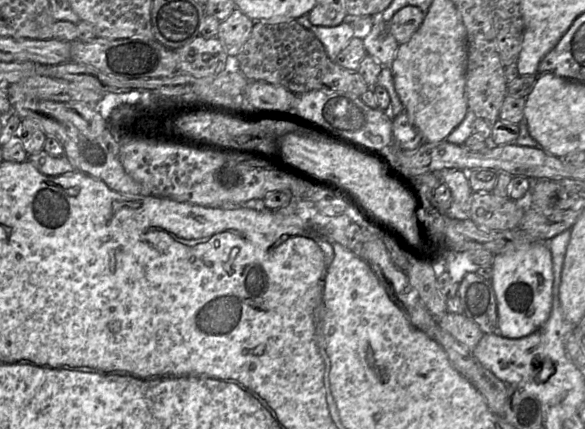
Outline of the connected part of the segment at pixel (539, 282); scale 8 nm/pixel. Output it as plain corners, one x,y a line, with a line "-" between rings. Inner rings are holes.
536,242
527,249
494,256
492,285
496,296
497,333
508,339
526,337
538,330
552,309
552,256
547,242

